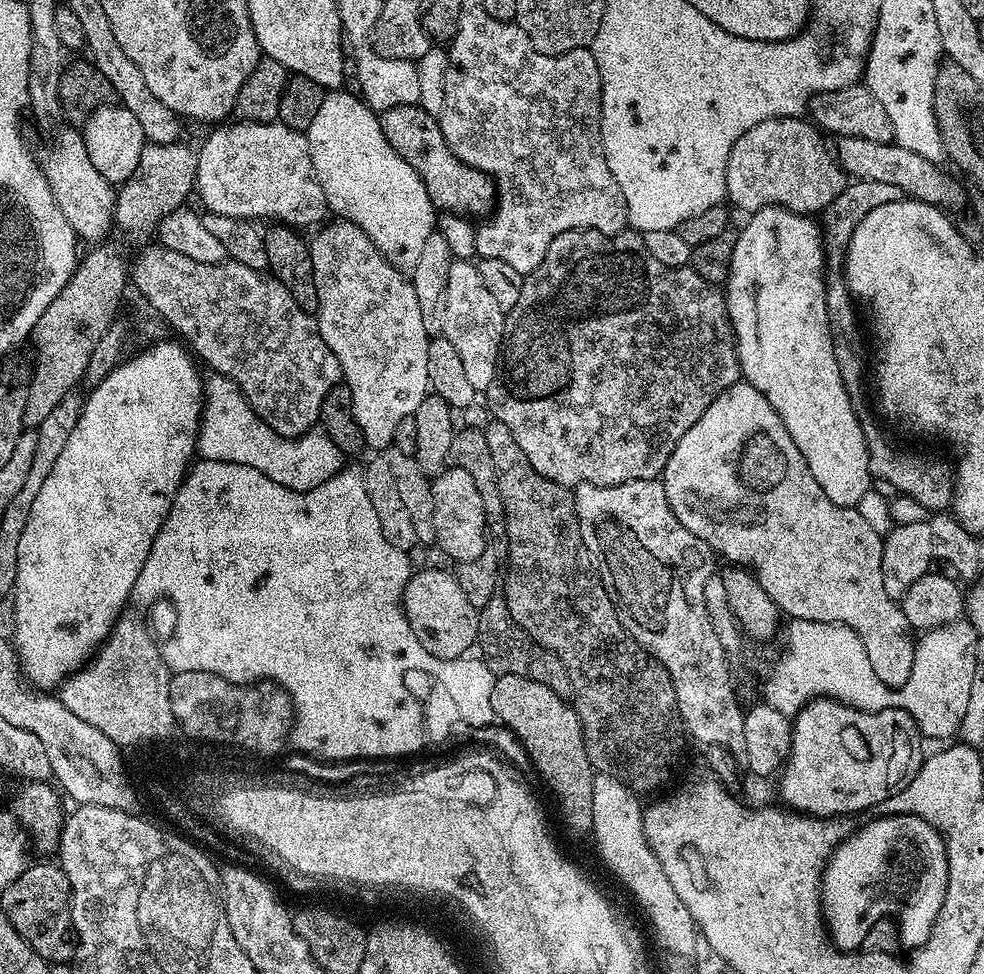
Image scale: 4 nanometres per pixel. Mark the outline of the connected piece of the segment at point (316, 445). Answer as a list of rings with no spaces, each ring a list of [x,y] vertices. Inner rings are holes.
[[[219,374],[209,375],[204,382],[204,415],[200,421],[196,450],[201,460],[254,466],[254,470],[262,470],[266,478],[274,478],[278,486],[286,486],[295,492],[309,492],[322,486],[322,482],[336,475],[342,467],[338,446],[330,442],[323,430],[304,432],[295,438],[280,436],[261,422],[240,393],[239,386]]]

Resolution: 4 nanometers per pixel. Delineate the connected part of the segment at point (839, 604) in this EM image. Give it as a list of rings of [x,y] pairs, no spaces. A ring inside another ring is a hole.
[[[737,382],[706,406],[706,414],[674,446],[662,483],[674,518],[709,544],[717,557],[725,556],[729,565],[747,568],[785,617],[850,626],[864,644],[870,666],[882,683],[900,689],[911,678],[917,637],[899,603],[882,586],[881,533],[875,532],[856,508],[834,506],[826,498],[822,486],[814,482],[806,458],[798,454],[794,438],[782,426],[782,418],[752,384]]]

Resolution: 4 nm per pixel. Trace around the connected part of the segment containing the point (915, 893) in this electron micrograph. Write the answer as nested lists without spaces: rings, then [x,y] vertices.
[[[880,814],[877,820],[872,820],[869,824],[861,823],[847,840],[837,846],[824,868],[822,911],[828,935],[840,951],[855,952],[883,916],[892,916],[896,912],[900,919],[900,940],[908,950],[915,950],[925,944],[932,933],[932,927],[946,898],[947,885],[948,855],[944,837],[939,830],[917,816]]]

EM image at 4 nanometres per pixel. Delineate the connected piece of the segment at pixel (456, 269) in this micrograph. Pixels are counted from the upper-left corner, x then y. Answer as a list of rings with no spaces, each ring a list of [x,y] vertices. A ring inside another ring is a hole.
[[[453,259],[446,286],[446,322],[442,335],[448,339],[450,346],[454,346],[454,350],[458,350],[458,359],[462,361],[462,371],[466,373],[470,386],[474,386],[477,394],[487,393],[502,359],[506,313],[500,309],[498,302],[494,302],[494,294],[486,290],[486,282],[482,282],[482,274],[475,263]]]

